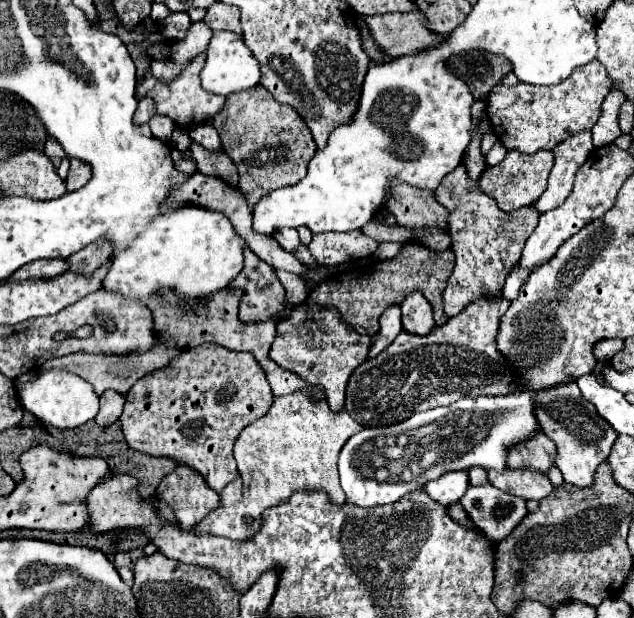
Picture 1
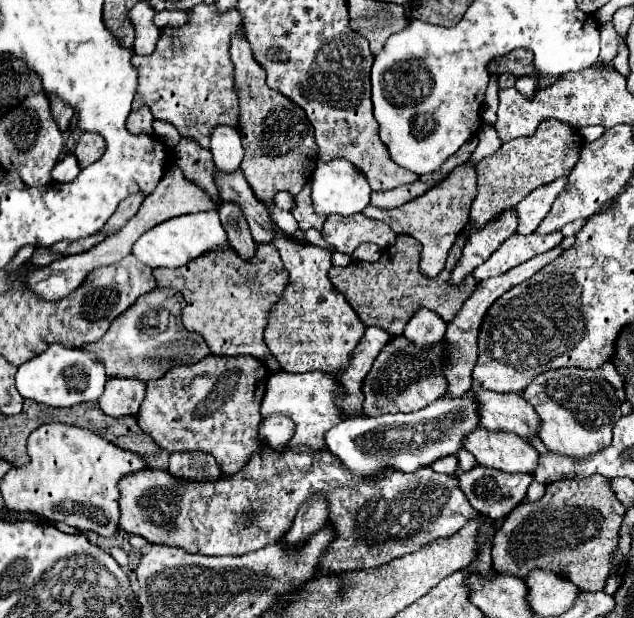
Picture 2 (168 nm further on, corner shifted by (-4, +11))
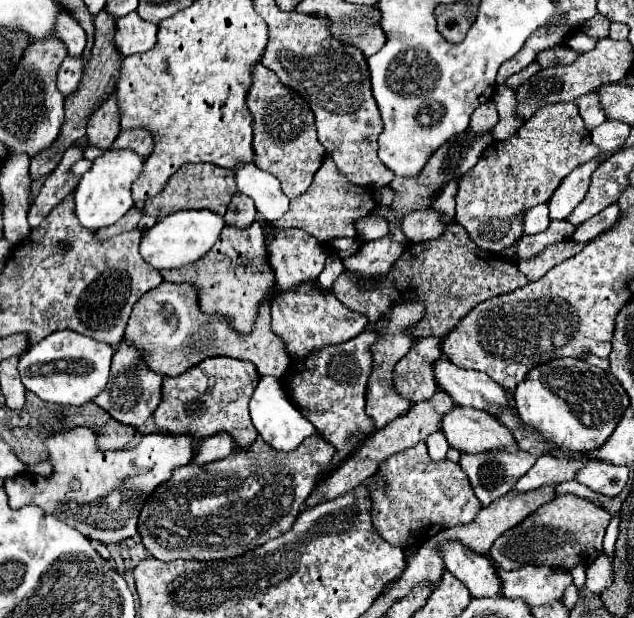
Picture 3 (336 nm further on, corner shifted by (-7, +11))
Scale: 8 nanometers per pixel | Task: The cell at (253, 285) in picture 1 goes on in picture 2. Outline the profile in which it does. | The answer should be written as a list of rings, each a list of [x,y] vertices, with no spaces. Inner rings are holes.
[[[222,202],[218,214],[220,214],[222,226],[228,234],[228,242],[236,248],[236,252],[242,258],[252,258],[256,242],[250,236],[250,228],[248,228],[248,222],[242,214],[242,208],[236,206],[234,202]]]

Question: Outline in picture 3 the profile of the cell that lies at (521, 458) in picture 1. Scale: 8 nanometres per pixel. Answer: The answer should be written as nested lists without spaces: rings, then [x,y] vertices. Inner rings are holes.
[[[447,358],[435,362],[435,382],[451,394],[455,404],[485,410],[493,416],[501,416],[515,396],[513,390],[501,388],[487,374],[475,370],[457,368]]]

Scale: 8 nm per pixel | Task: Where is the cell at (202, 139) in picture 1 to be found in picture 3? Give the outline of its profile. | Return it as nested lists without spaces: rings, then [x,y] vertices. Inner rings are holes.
[[[239,162],[233,170],[237,180],[237,190],[247,194],[261,214],[263,220],[273,222],[285,216],[289,208],[289,198],[283,194],[281,184],[275,176],[269,172],[259,170],[255,164],[243,164]]]

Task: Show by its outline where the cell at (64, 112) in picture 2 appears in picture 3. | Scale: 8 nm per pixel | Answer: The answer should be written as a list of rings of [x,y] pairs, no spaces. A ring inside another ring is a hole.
[[[65,58],[65,62],[59,68],[59,74],[57,74],[57,88],[59,88],[59,92],[65,98],[71,96],[77,90],[81,76],[83,76],[81,58]]]

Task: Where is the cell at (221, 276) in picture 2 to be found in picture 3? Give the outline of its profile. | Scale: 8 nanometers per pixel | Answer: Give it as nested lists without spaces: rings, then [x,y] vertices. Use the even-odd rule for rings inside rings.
[[[255,220],[247,230],[225,226],[215,246],[203,258],[183,268],[161,270],[161,276],[167,282],[193,284],[197,290],[199,310],[205,314],[225,316],[229,326],[239,334],[249,334],[253,330],[263,300],[267,300],[267,296],[277,288],[275,270],[271,268],[269,254],[265,250],[265,238],[259,220]]]

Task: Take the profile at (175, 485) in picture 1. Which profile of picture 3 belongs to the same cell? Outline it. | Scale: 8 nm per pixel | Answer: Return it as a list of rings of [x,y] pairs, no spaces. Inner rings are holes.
[[[219,434],[213,438],[207,438],[203,442],[199,442],[195,446],[195,456],[191,460],[191,464],[195,466],[203,466],[215,460],[223,460],[225,456],[229,456],[233,452],[233,440],[227,434]]]

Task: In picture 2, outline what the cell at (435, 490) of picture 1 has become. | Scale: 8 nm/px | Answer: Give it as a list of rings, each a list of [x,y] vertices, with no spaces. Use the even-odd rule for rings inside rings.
[[[456,456],[438,458],[438,460],[434,460],[432,470],[442,472],[442,474],[454,474],[454,472],[458,472],[458,460],[456,460]]]

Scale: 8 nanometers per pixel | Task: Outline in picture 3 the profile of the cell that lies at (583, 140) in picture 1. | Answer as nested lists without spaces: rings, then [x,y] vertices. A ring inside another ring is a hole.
[[[537,204],[535,208],[529,208],[523,216],[523,232],[525,234],[539,234],[547,230],[549,226],[549,208],[547,204]]]

